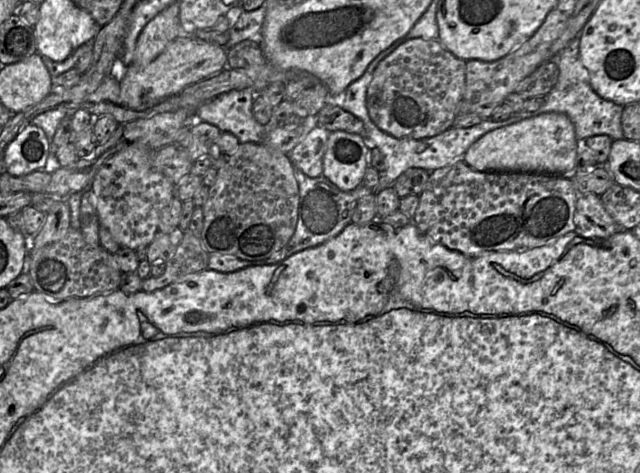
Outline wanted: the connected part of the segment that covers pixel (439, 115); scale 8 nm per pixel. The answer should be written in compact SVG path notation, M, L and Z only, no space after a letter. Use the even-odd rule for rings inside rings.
M413 38L383 59L373 73L366 95L366 106L373 123L395 138L424 139L453 127L456 108L465 92L466 61L456 57L439 40Z

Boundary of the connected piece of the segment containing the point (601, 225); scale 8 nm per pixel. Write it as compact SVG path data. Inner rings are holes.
M593 193L577 195L576 233L589 239L607 239L622 230Z

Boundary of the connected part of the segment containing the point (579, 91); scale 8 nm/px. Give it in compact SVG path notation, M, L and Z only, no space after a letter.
M579 35L559 52L555 61L559 68L559 76L553 89L544 96L543 105L535 112L514 113L508 121L520 121L522 119L548 112L563 113L572 121L577 139L582 143L588 137L604 134L613 140L624 139L621 126L623 106L601 98L589 83L589 74L579 58Z

